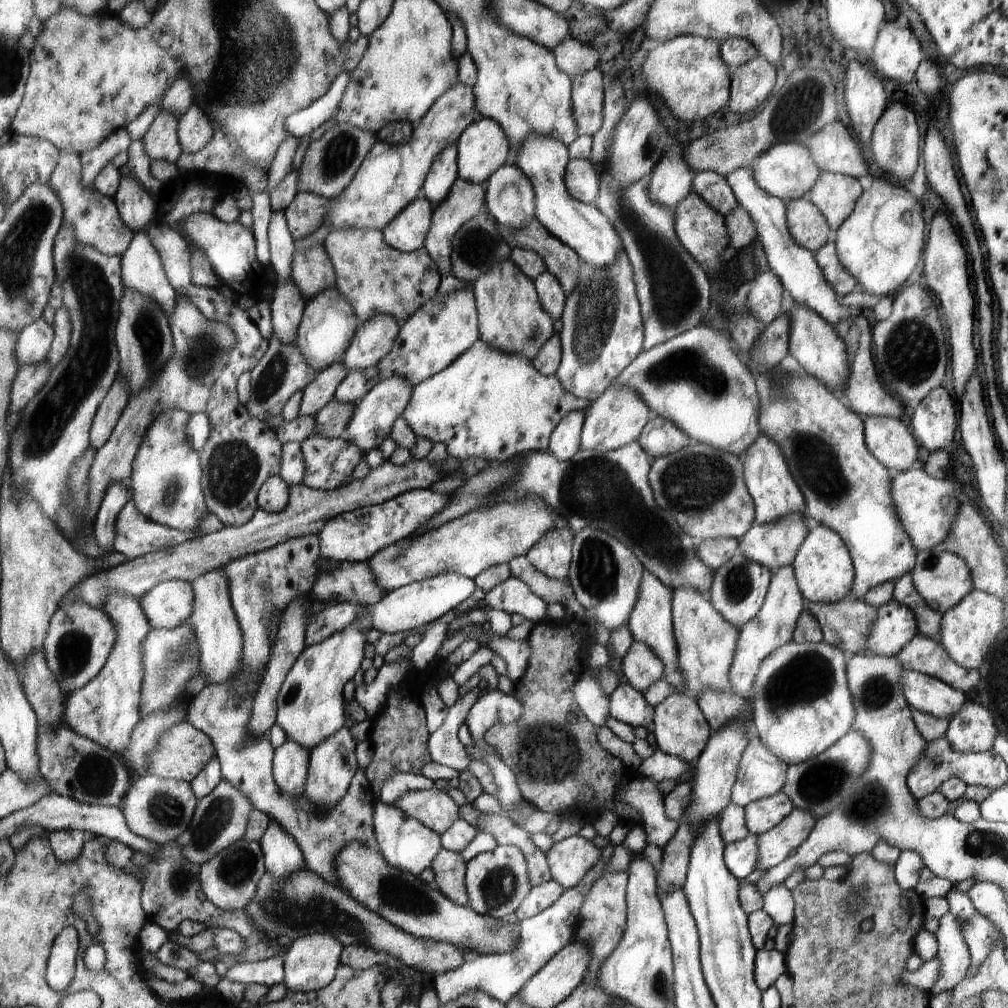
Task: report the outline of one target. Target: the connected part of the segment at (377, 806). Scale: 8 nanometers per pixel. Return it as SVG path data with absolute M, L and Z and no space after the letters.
M376 798L373 807L373 828L376 830L375 845L385 861L394 868L405 869L406 872L419 876L422 870L432 867L432 860L441 850L440 835L426 828L416 820L404 814L398 806L384 804Z

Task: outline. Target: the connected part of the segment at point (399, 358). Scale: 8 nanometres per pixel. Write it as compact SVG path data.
M473 288L456 290L454 294L446 296L437 294L436 299L430 300L410 320L401 324L392 350L376 364L376 368L380 370L381 380L404 378L415 387L451 366L456 358L472 348L479 339L480 321Z

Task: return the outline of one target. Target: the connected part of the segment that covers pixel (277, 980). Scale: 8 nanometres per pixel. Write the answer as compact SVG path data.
M280 957L258 962L236 963L230 968L228 978L232 982L258 984L268 989L285 981L285 962Z

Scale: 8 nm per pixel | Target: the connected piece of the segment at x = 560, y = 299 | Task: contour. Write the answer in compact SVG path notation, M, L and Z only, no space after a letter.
M545 271L538 276L536 290L546 312L553 317L555 322L561 319L566 304L566 293L561 282L552 273Z

